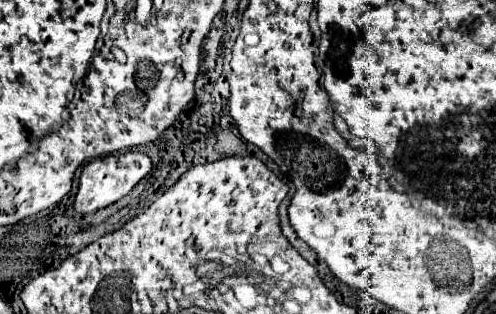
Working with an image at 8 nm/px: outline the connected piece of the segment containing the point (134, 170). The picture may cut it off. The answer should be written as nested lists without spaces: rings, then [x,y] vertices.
[[[136,151],[114,153],[114,155],[106,155],[106,157],[92,159],[82,169],[80,187],[78,187],[78,193],[76,193],[74,209],[78,213],[96,213],[98,209],[104,209],[104,207],[116,203],[118,199],[122,199],[124,195],[128,195],[132,191],[132,187],[142,177],[146,177],[150,173],[150,169],[152,169],[150,157],[144,155],[144,153],[136,153]]]

